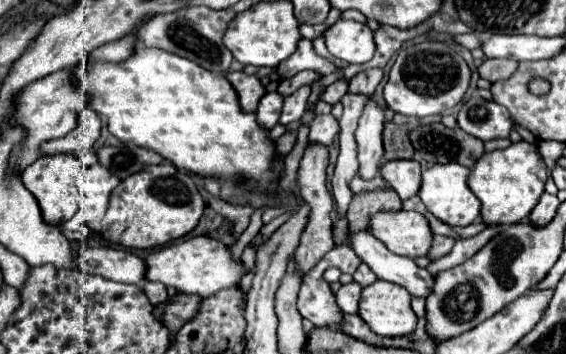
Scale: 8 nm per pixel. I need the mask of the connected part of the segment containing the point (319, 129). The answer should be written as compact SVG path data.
M316 115L316 119L310 123L308 143L330 147L336 135L338 135L338 121L332 115Z

